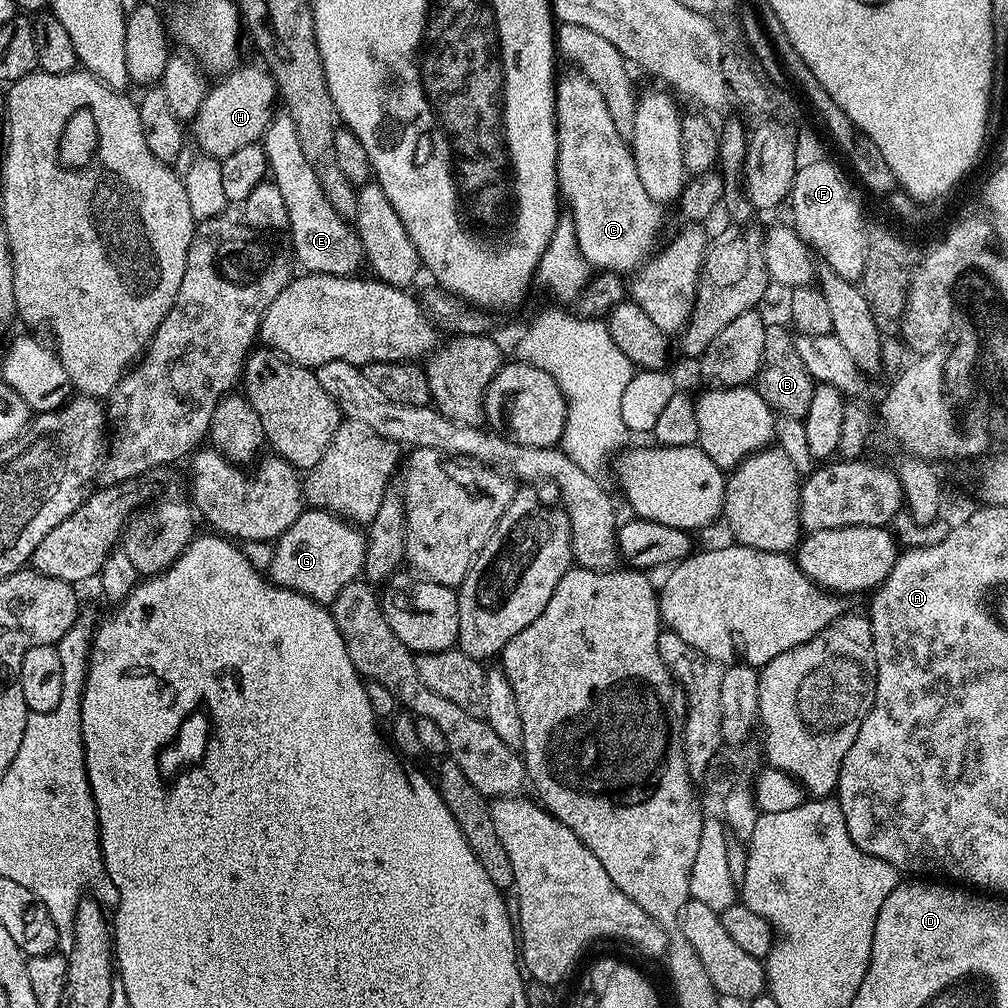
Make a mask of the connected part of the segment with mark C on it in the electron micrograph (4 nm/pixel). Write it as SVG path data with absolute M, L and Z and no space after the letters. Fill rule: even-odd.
M576 70L573 73L573 76L561 75L556 85L556 182L567 207L568 204L572 207L570 219L574 222L576 241L585 260L600 272L629 274L655 246L656 235L664 224L665 209L657 200L650 198L650 194L646 194L646 186L642 186L638 178L629 141L618 134L618 126L614 126L610 106L606 104L606 98L602 98L602 90L598 90L598 86L594 86L594 82L590 82L583 72Z

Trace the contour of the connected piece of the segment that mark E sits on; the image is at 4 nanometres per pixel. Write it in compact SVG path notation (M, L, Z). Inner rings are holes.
M276 114L264 132L262 143L268 156L271 183L278 186L286 202L295 263L299 267L301 264L305 273L357 275L361 271L360 264L362 266L365 263L363 242L355 227L340 216L338 210L334 210L330 198L326 198L318 174L314 174L314 166L310 166L310 162L306 162L306 154L302 154L302 142L298 140L294 118L287 114Z

